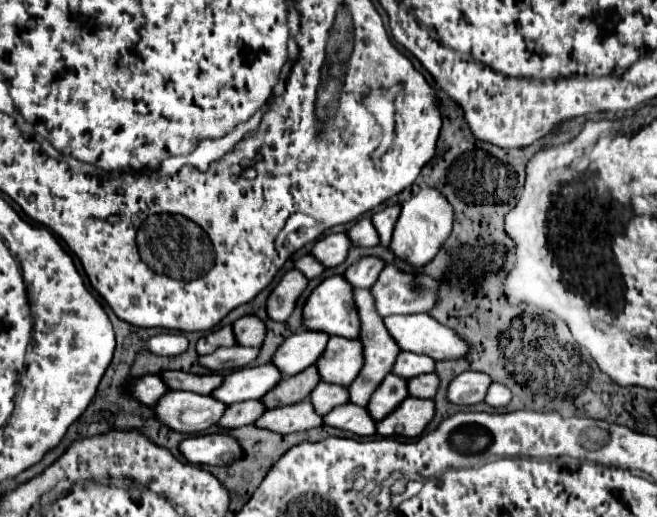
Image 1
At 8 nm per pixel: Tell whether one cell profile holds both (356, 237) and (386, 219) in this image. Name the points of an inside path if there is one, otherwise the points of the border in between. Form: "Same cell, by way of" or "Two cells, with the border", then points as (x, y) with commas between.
Two cells, with the border (370, 215), (372, 223), (374, 224), (374, 227), (376, 227), (376, 231), (378, 231), (378, 233), (380, 234), (380, 244)

